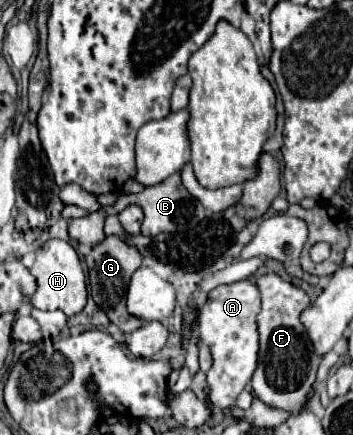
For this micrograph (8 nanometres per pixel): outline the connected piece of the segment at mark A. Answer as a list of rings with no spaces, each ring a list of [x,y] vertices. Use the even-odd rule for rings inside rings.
[[[249,279],[219,285],[209,293],[207,303],[199,315],[199,339],[211,349],[213,367],[207,371],[207,381],[211,387],[209,401],[215,407],[227,409],[235,405],[237,395],[251,381],[259,357],[259,331],[257,313],[261,311],[261,295],[255,283]]]

